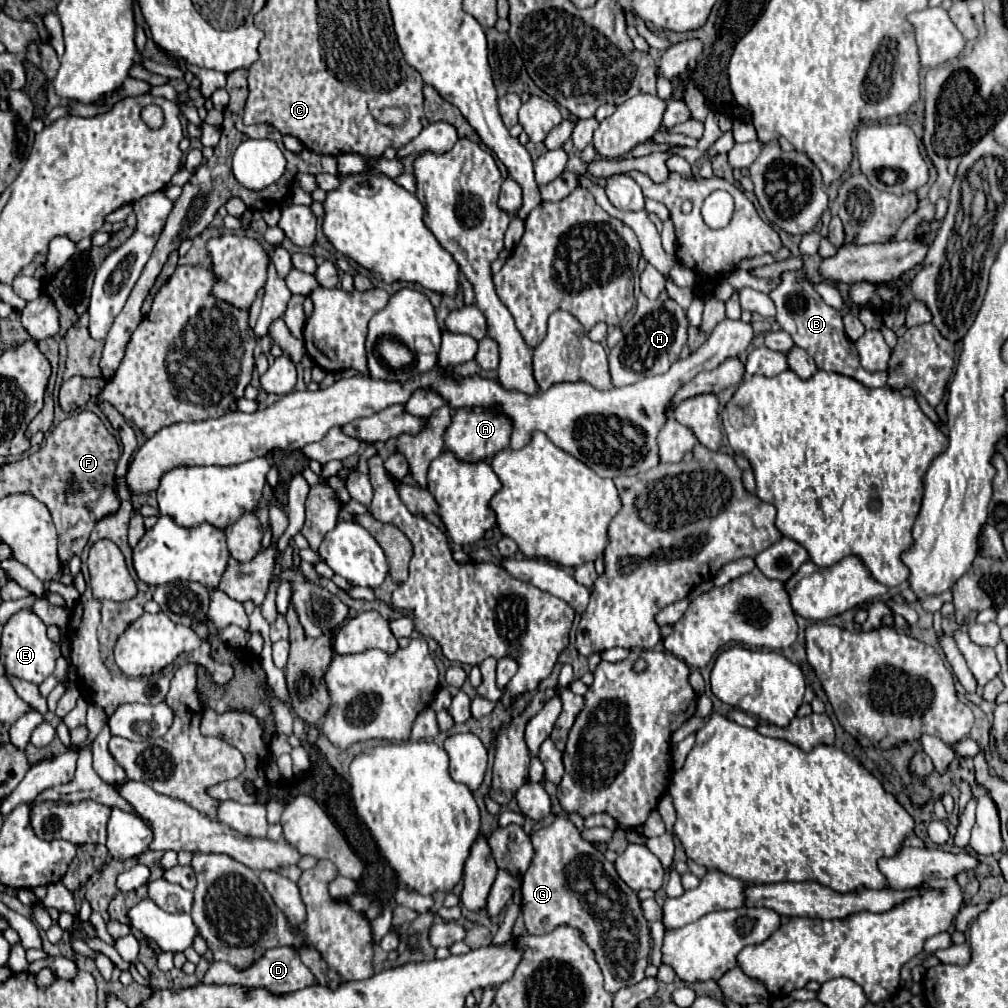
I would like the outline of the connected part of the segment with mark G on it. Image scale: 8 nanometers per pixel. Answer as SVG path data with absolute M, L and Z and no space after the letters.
M558 814L548 828L536 830L530 840L536 850L536 856L522 878L522 914L528 934L548 934L556 928L556 924L576 926L582 932L582 938L596 954L596 960L604 972L604 988L608 992L616 994L618 990L640 982L644 978L644 968L648 966L650 956L650 928L646 918L642 916L636 892L632 892L618 878L614 864L608 862L604 854L594 848L594 844L586 842L580 830L564 814Z

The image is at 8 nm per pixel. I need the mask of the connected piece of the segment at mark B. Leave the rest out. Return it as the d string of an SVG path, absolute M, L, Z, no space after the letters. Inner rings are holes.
M804 268L782 272L780 274L780 284L774 290L770 290L768 296L776 304L776 322L780 324L780 328L794 338L796 346L804 348L814 358L814 362L820 370L850 376L850 378L862 382L868 388L886 386L886 382L888 382L886 372L866 372L860 366L854 342L844 334L842 314L836 308L828 306L820 298L820 294L814 290L812 282L806 278Z

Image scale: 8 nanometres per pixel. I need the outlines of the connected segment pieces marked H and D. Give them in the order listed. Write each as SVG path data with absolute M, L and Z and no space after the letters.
M638 292L638 306L630 322L622 328L624 340L622 344L616 344L610 354L610 376L614 386L626 386L632 382L638 382L644 376L652 374L662 374L670 368L672 362L680 358L682 346L688 340L688 314L682 306L678 306L676 300L666 298L662 300L648 300L642 292Z
M276 946L276 948L270 948L266 950L252 966L248 968L238 968L230 962L212 962L208 972L204 974L202 978L204 984L216 984L216 986L246 986L248 990L256 990L256 988L266 988L268 992L276 994L276 996L282 996L282 994L290 994L290 992L296 992L296 990L302 990L302 988L308 988L308 986L314 986L316 980L314 980L314 974L300 962L300 956L294 948L290 946Z

